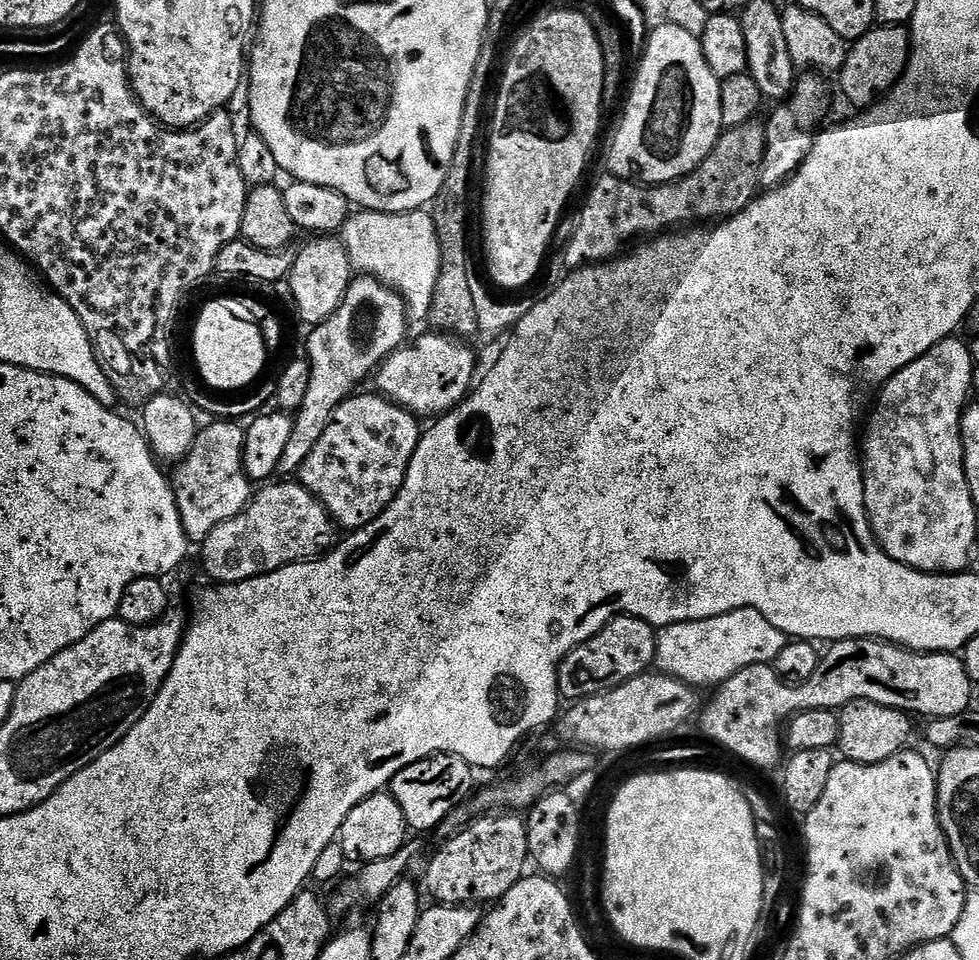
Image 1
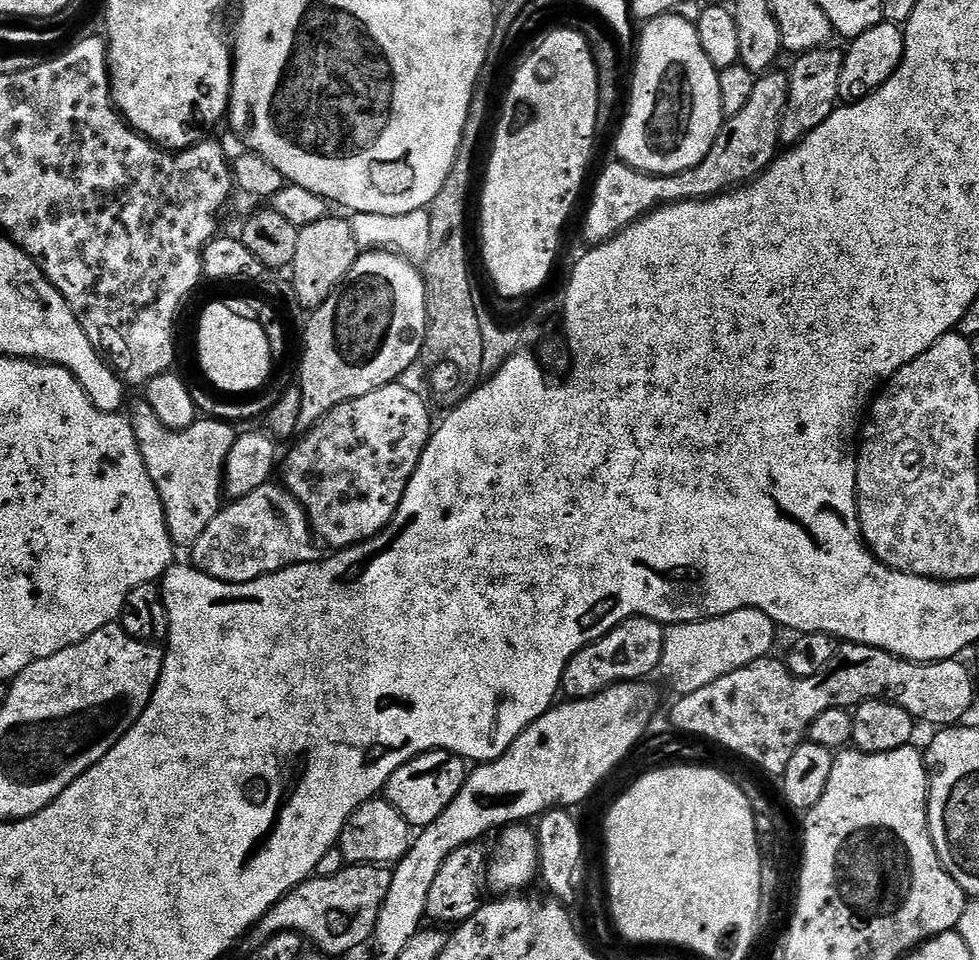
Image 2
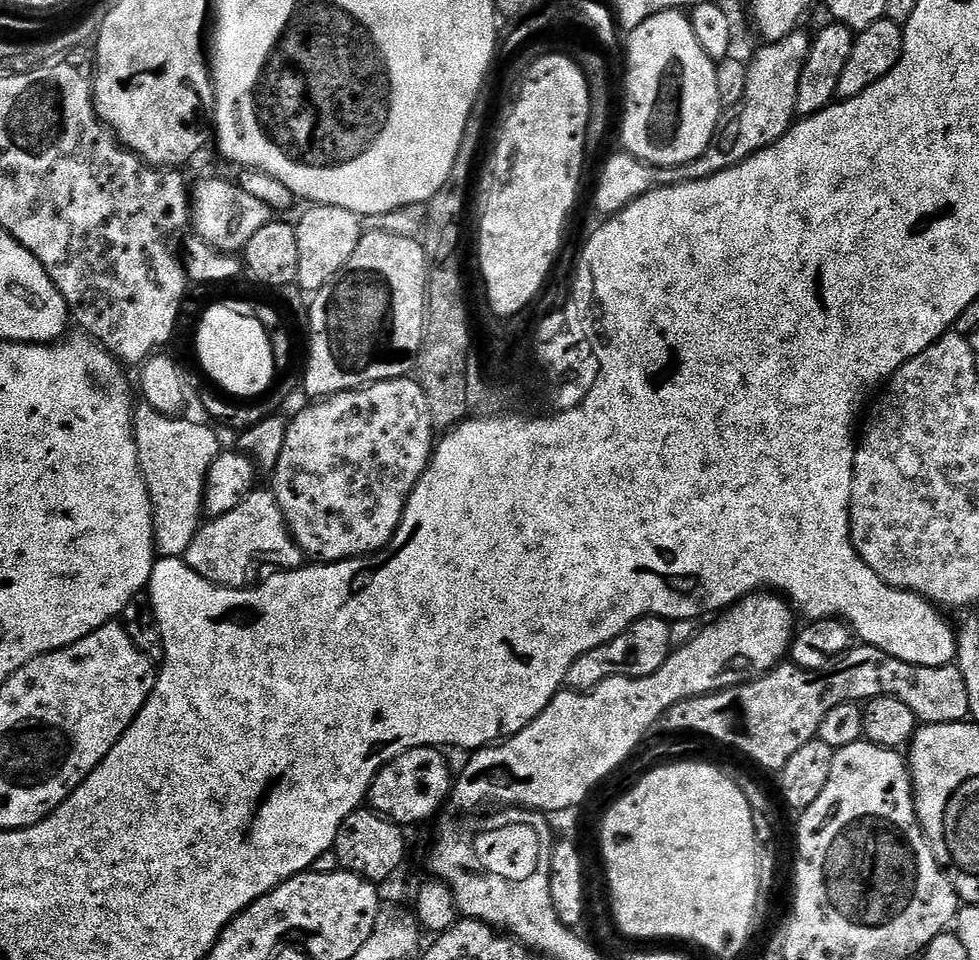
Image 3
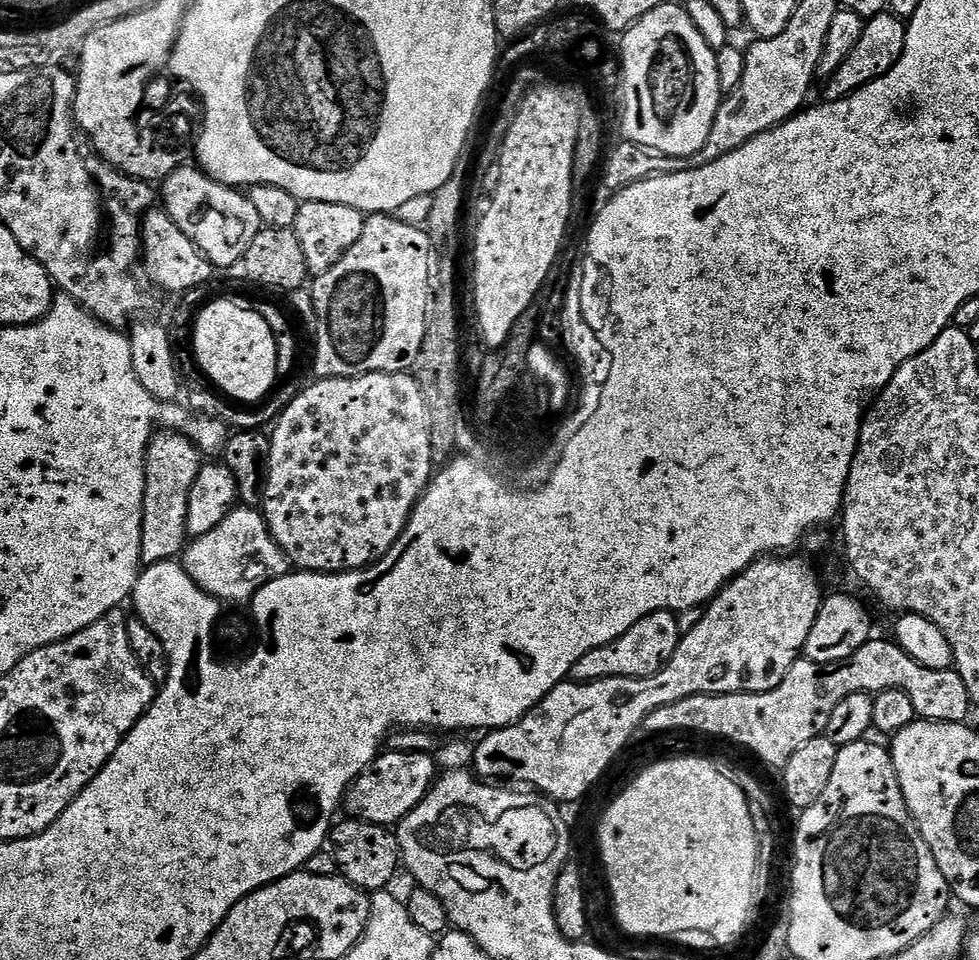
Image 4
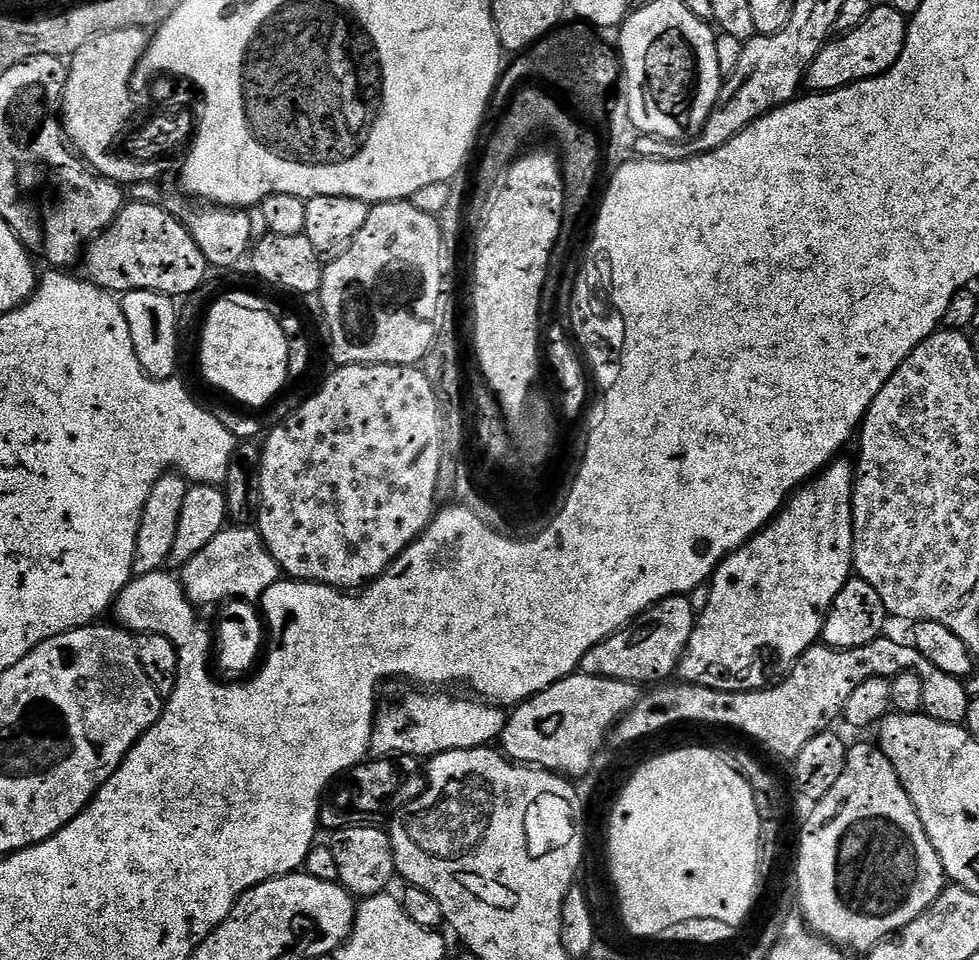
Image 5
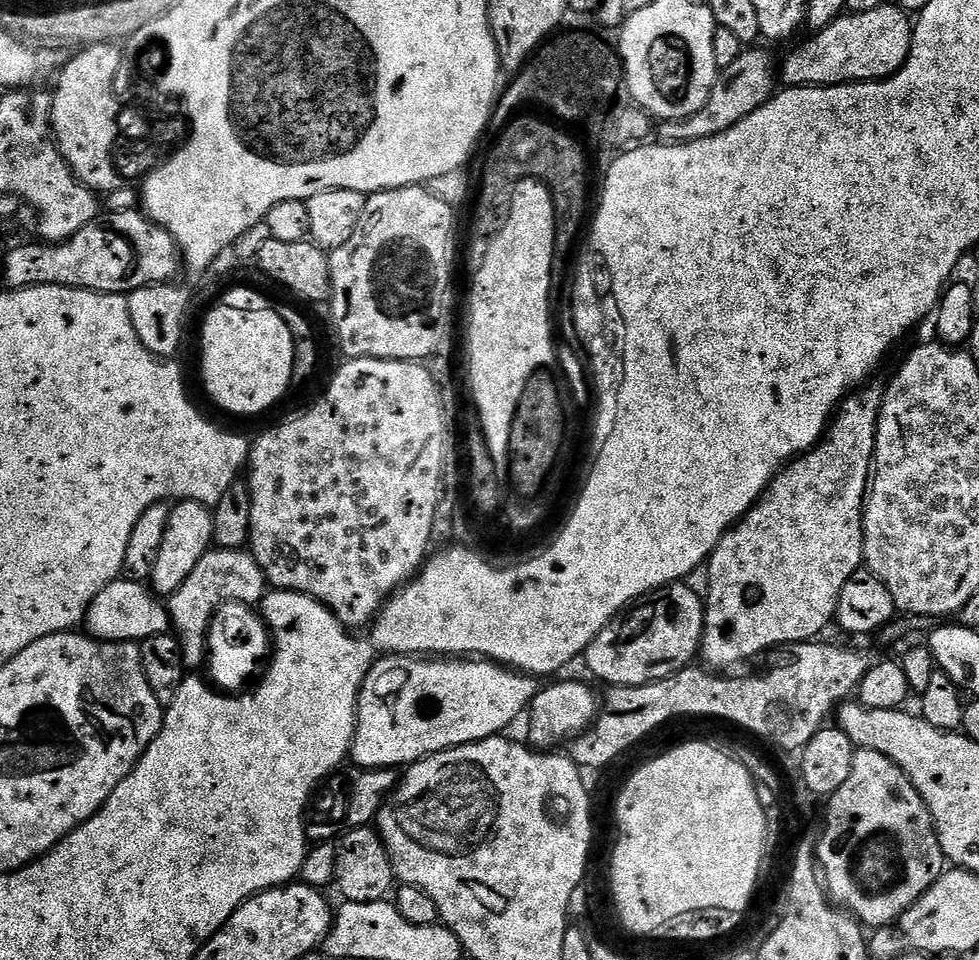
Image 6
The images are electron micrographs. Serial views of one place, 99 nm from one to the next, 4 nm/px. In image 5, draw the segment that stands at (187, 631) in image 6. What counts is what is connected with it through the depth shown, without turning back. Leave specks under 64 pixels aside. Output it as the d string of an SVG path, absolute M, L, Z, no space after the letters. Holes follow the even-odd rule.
M228 526L223 532L220 532L203 550L198 550L190 562L182 565L182 571L178 579L183 586L189 602L197 609L203 610L211 604L216 606L223 605L225 602L235 601L239 598L241 601L256 602L274 586L277 580L281 579L282 573L280 567L274 562L274 558L264 546L264 541L260 539L260 533L252 526Z

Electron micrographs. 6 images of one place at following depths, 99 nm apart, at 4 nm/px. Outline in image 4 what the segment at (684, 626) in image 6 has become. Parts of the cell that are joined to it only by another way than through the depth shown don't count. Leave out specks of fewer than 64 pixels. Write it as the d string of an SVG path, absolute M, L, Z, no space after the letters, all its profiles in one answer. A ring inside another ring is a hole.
M652 612L634 626L630 626L630 630L626 630L626 634L622 634L614 642L610 642L606 646L598 646L594 650L582 654L582 658L578 658L578 662L574 662L570 673L571 679L578 684L589 684L602 678L655 676L664 669L666 662L670 662L681 635L677 613Z

